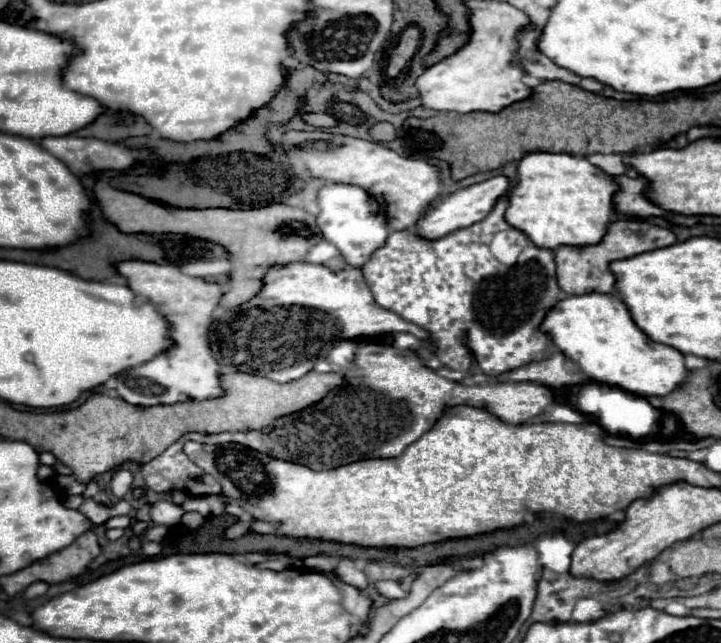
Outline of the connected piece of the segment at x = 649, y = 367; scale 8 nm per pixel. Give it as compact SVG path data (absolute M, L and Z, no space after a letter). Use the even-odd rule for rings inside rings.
M584 293L560 299L538 327L552 337L552 345L598 383L626 389L634 395L668 395L686 377L684 357L674 347L654 343L636 327L616 293Z

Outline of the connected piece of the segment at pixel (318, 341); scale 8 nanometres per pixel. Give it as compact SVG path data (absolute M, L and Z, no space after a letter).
M288 263L270 265L262 291L254 299L216 317L210 325L212 353L220 365L232 365L242 373L262 375L278 383L302 377L312 365L298 365L326 357L336 341L372 337L394 331L394 313L378 307L356 267L332 273L324 265Z

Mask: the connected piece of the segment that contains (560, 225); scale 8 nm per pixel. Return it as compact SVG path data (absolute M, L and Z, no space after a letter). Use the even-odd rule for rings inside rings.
M526 153L516 167L518 181L508 193L506 223L528 235L528 239L544 249L560 245L598 243L606 233L610 215L614 213L612 195L618 185L586 157L568 153Z

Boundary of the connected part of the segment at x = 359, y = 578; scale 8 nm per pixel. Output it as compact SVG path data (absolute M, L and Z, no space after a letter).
M340 559L336 573L340 575L340 579L342 579L344 583L350 583L350 585L356 587L358 591L366 591L366 587L368 587L366 575L360 571L360 567L358 567L354 561L350 561L350 559Z

